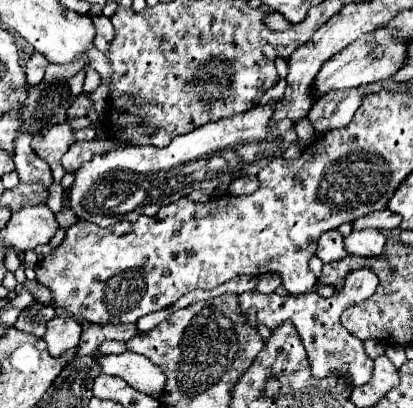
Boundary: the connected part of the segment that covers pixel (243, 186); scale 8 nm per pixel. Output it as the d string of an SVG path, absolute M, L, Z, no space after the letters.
M239 177L229 185L229 193L231 195L251 195L257 191L257 187L259 187L257 177Z

